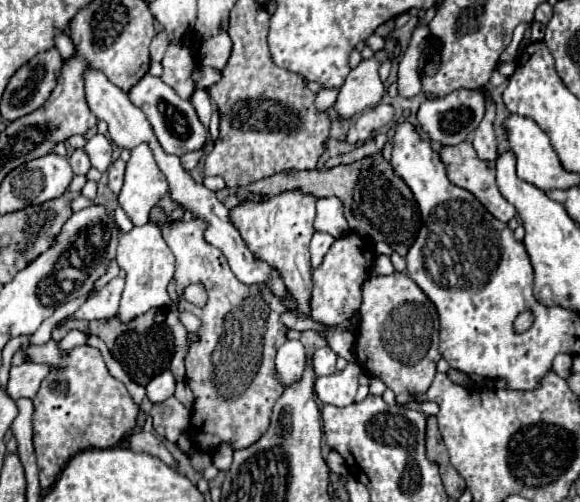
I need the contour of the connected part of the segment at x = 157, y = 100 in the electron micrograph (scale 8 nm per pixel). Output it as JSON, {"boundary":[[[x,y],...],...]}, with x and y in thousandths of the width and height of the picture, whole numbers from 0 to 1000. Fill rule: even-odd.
{"boundary":[[[250,149],[226,181],[222,181],[222,197],[229,209],[236,209],[253,241],[260,245],[271,277],[274,277],[274,289],[281,293],[284,305],[291,309],[319,309],[319,305],[329,305],[329,301],[343,301],[350,297],[353,281],[357,281],[357,257],[347,249],[329,201],[319,201],[312,197],[291,169],[284,169],[274,153],[264,153],[264,149]]]}

